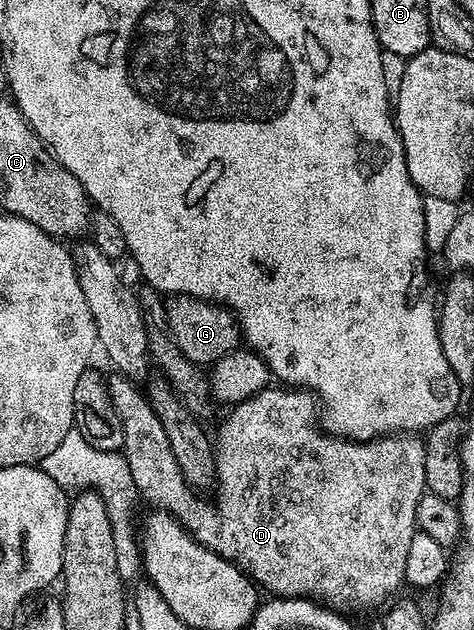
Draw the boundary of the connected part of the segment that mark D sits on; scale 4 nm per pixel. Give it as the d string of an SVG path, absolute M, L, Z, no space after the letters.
M117 372L111 373L111 378L107 377L105 379L106 383L106 394L110 398L110 403L112 404L112 408L116 412L116 416L120 420L120 424L124 428L124 444L121 448L121 453L125 455L126 462L128 464L128 468L131 470L132 480L135 482L135 488L137 493L147 498L148 501L151 502L151 507L157 508L159 510L164 510L166 513L171 514L175 520L183 526L183 528L190 533L194 539L197 540L204 548L208 548L212 552L216 552L219 554L221 558L226 558L228 561L234 563L235 566L238 567L239 570L245 572L263 591L271 590L269 593L271 595L280 597L280 598L308 598L319 604L325 604L330 608L337 608L342 612L350 612L346 610L366 610L369 606L378 606L381 604L385 598L393 599L398 589L403 589L404 583L406 581L406 577L404 576L404 563L408 561L408 548L412 544L412 536L416 533L416 527L418 524L418 505L420 504L420 496L422 494L427 493L426 489L426 477L424 476L424 452L426 451L425 441L421 437L415 436L413 433L407 432L405 434L396 434L393 436L383 436L380 438L373 438L370 442L351 442L349 438L336 438L325 432L323 432L315 423L319 421L320 418L320 410L316 405L315 395L301 389L301 388L278 388L282 390L274 390L275 388L267 388L264 390L258 391L258 393L253 394L248 400L244 400L243 402L237 403L233 407L234 410L230 415L227 416L226 419L222 422L222 427L218 430L218 439L215 437L213 439L212 445L214 448L214 477L216 479L216 491L218 490L218 499L215 500L214 506L210 502L205 502L202 498L197 498L199 496L189 483L186 482L185 477L183 476L180 465L176 462L176 456L173 455L172 448L169 446L168 437L165 436L164 428L160 420L156 416L156 412L153 411L153 408L150 406L150 401L147 398L147 395L143 393L142 390L138 391L133 381L127 378L125 374L120 374Z

